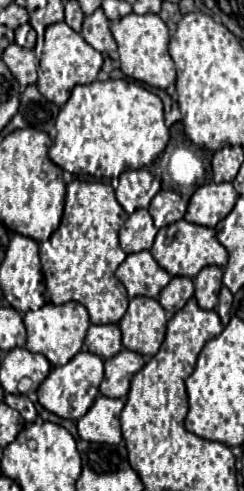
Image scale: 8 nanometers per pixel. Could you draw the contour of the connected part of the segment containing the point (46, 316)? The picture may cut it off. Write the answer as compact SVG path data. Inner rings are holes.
M74 301L64 303L64 305L46 303L44 307L26 313L24 325L26 325L26 331L28 331L26 349L32 351L32 353L44 355L54 367L58 367L58 365L66 365L76 353L80 353L86 331L90 327L90 317L88 317L86 307L80 305L80 303L74 303Z

